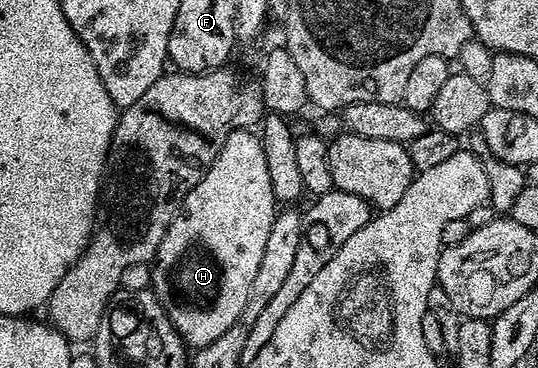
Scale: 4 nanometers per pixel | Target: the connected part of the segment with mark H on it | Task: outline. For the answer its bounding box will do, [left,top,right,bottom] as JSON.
[152,128,276,349]

